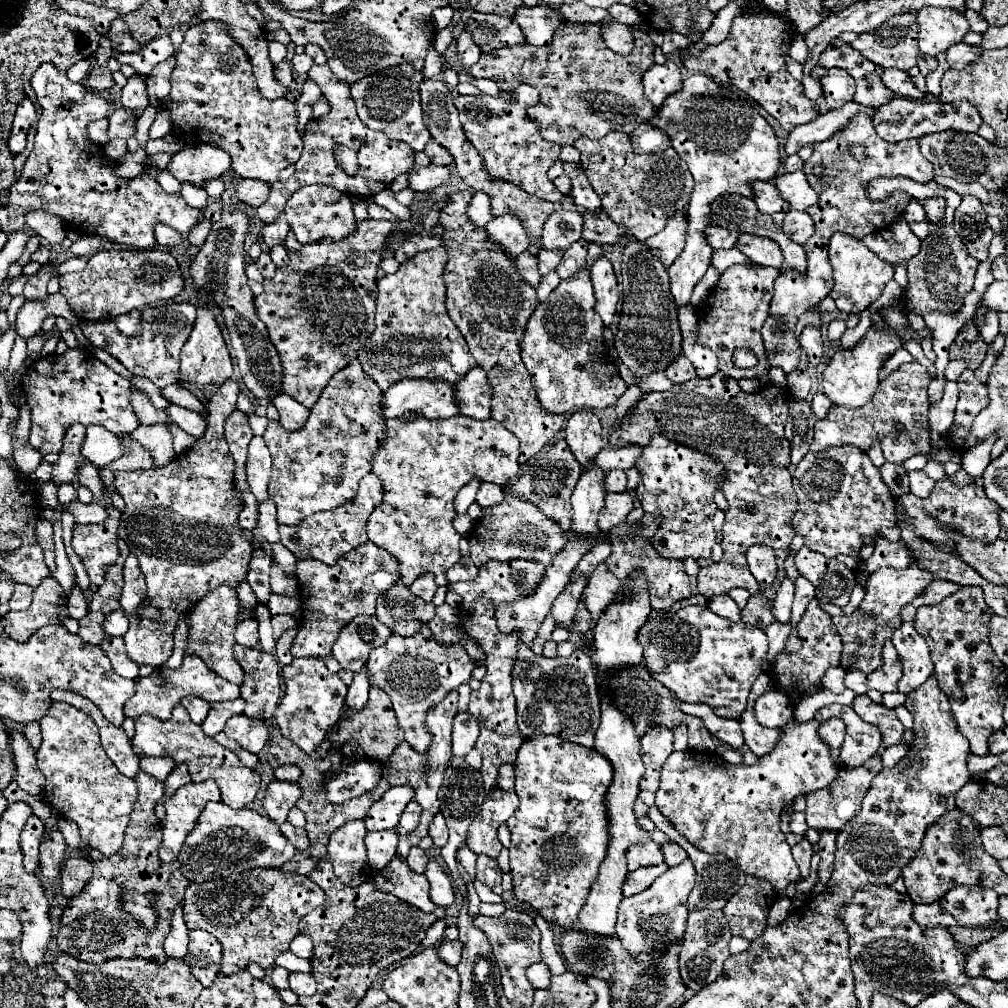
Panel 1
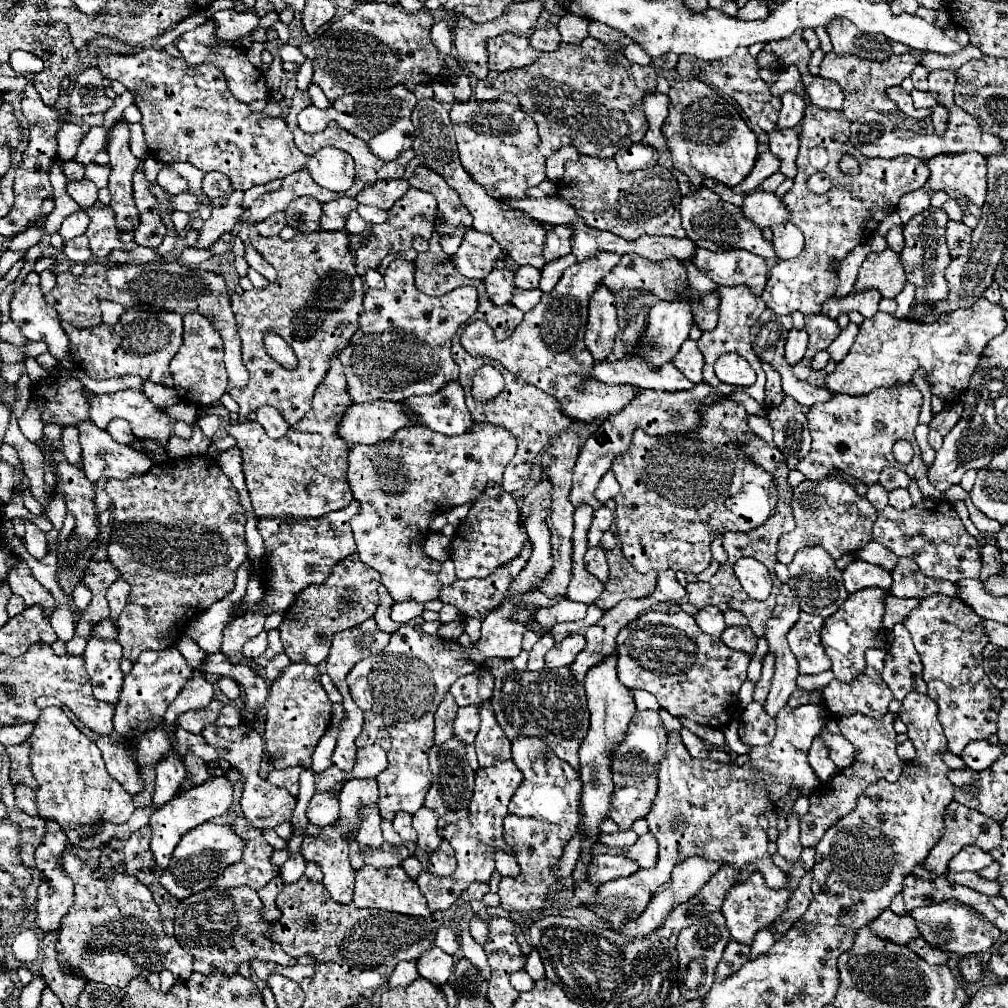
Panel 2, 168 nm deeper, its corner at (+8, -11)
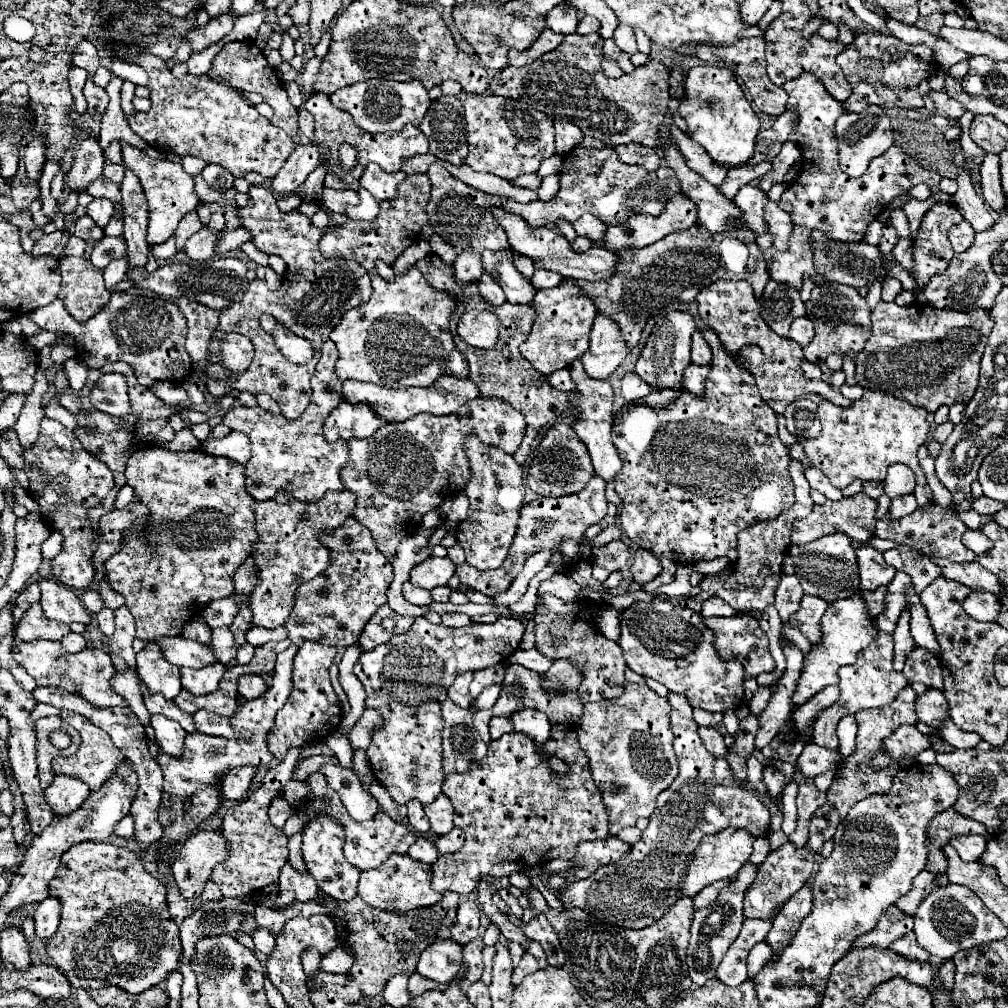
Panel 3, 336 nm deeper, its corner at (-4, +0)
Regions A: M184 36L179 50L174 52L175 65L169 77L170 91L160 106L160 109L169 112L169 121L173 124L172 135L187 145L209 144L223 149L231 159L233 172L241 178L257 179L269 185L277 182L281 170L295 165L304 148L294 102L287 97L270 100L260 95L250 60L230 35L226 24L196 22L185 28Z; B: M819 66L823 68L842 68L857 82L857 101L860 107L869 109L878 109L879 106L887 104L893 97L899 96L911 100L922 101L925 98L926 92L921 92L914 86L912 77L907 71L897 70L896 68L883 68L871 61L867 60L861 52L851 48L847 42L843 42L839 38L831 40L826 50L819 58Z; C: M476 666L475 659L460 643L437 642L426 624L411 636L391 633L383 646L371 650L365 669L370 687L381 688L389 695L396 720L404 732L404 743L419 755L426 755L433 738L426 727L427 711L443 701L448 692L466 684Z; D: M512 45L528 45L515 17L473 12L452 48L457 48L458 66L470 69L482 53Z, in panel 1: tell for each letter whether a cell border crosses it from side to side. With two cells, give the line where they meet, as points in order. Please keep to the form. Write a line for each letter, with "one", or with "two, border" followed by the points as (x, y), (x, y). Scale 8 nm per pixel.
A: one
B: two, border (884, 68), (880, 78), (896, 95)
C: one
D: two, border (465, 27), (470, 31), (472, 39), (482, 52)

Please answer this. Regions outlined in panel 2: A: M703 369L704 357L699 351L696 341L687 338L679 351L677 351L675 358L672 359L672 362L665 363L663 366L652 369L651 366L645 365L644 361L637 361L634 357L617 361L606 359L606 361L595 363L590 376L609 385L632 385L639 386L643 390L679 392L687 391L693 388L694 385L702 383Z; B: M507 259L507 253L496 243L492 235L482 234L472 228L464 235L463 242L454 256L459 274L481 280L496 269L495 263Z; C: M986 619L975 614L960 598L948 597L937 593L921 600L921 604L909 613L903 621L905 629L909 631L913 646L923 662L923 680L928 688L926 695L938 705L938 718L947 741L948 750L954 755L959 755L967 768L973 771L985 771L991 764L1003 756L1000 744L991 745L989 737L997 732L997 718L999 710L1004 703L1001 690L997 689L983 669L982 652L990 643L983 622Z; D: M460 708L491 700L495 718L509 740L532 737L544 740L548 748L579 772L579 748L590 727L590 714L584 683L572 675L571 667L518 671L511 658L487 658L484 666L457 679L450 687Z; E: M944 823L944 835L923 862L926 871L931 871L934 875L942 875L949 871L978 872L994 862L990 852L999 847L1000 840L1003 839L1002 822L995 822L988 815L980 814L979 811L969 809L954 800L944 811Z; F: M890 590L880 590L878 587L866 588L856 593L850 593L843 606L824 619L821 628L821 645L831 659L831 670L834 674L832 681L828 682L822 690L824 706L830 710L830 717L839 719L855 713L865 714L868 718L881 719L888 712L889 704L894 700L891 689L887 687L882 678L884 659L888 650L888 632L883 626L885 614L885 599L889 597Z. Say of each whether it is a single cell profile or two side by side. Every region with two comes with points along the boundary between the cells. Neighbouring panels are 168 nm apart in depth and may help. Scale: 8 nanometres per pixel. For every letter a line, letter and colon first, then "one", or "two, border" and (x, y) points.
A: two, border (672, 361), (682, 373), (694, 384)
B: one
C: two, border (986, 740), (978, 739), (970, 742), (961, 751), (960, 756)
D: two, border (484, 666), (493, 678), (490, 699)
E: two, border (989, 852), (980, 849), (974, 844), (967, 844), (948, 861), (947, 868), (949, 870)
F: two, border (886, 649), (870, 647), (865, 652), (863, 672), (852, 681), (843, 682), (834, 678)

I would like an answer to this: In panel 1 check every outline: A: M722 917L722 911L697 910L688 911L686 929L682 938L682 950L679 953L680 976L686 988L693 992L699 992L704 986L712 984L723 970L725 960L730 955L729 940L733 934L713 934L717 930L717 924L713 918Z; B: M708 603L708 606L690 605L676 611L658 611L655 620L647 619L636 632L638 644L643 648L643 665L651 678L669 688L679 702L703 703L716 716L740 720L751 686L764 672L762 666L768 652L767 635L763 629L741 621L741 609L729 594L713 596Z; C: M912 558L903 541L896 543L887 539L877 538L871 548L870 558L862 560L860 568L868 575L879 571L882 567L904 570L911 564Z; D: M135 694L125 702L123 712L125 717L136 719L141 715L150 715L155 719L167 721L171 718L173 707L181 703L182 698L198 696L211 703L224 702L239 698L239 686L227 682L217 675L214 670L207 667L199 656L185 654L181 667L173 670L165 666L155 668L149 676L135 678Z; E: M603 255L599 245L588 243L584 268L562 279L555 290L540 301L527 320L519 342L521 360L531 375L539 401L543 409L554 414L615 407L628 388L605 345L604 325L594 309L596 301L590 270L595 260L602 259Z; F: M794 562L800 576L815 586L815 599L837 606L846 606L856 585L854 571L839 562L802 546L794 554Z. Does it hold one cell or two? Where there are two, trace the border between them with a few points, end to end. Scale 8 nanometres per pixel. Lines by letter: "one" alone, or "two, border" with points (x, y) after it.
A: one
B: two, border (707, 607), (723, 618), (736, 622), (740, 621)
C: one
D: one
E: one
F: one

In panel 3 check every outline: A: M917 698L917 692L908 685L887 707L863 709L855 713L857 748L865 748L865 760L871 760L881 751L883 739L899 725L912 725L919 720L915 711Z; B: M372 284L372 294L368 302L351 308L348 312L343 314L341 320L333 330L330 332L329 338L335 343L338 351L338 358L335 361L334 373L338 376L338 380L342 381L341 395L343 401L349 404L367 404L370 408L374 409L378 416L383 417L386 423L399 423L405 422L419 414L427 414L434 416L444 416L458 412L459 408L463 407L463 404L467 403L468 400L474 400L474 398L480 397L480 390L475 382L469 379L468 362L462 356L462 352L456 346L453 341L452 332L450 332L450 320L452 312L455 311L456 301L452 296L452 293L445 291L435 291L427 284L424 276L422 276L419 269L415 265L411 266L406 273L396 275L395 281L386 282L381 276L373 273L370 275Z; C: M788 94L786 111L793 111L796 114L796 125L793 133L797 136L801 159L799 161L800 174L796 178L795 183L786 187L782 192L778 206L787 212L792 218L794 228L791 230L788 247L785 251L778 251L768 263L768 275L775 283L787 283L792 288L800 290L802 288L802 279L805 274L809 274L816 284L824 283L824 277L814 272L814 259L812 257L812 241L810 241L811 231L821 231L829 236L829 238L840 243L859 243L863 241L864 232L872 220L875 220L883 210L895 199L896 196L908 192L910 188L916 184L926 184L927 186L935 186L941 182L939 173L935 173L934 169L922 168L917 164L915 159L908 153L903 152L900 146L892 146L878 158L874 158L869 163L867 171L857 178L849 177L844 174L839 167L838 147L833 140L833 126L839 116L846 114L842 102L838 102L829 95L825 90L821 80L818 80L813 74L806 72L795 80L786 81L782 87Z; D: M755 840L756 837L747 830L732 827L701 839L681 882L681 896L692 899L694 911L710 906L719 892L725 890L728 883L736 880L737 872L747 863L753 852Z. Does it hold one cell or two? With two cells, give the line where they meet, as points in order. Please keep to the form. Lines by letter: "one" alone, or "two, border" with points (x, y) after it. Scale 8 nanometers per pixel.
A: one
B: two, border (468, 378), (442, 374), (427, 386), (395, 388), (357, 379), (345, 379), (342, 381)
C: one
D: two, border (735, 876), (720, 879), (706, 885), (691, 898)

